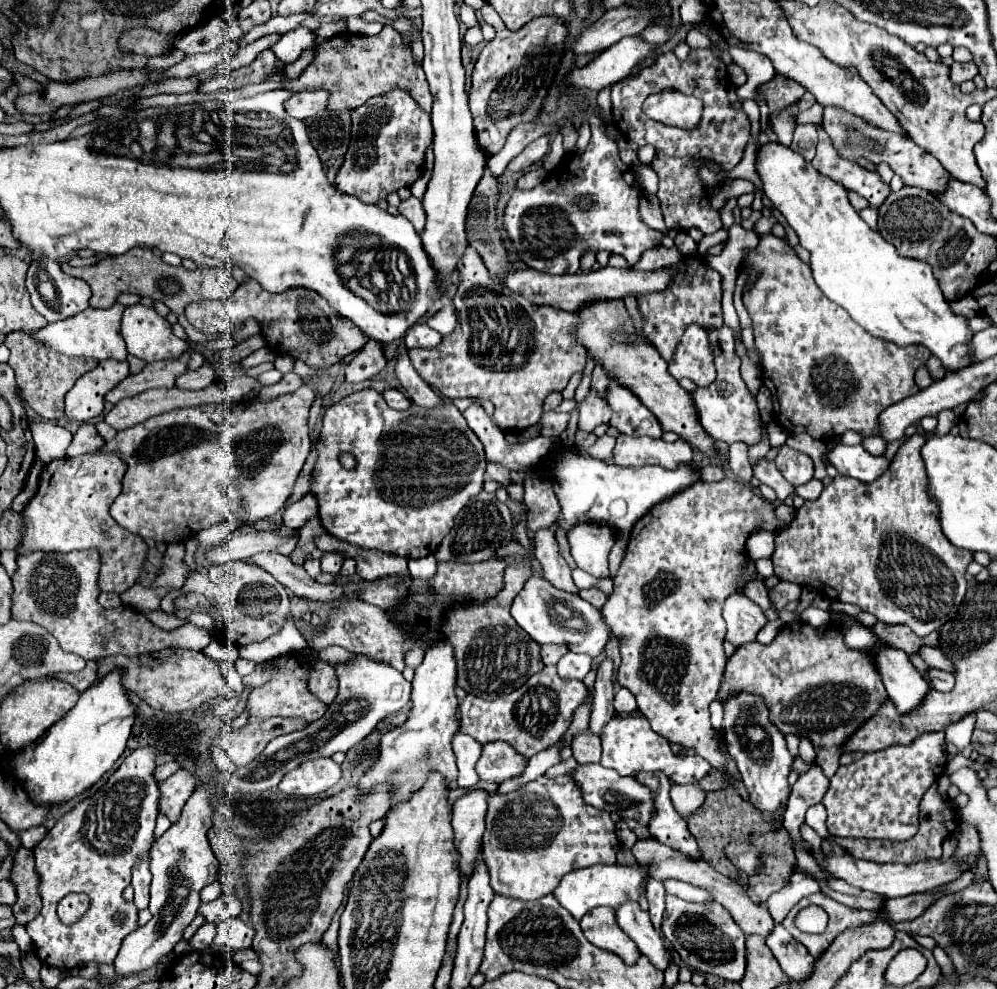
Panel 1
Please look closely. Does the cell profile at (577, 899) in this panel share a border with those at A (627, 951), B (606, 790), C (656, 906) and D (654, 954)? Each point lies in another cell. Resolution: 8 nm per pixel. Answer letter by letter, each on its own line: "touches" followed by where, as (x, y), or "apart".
A: touches (596, 907)
B: apart
C: touches (645, 885)
D: touches (628, 901)

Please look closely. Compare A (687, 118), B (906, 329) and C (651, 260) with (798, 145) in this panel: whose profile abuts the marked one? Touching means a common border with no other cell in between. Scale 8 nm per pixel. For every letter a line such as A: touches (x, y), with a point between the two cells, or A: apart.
A: apart
B: touches (799, 154)
C: apart

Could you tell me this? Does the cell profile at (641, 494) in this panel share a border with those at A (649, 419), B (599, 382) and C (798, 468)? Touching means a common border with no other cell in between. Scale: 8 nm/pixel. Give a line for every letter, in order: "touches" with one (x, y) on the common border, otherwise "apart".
A: apart
B: apart
C: apart

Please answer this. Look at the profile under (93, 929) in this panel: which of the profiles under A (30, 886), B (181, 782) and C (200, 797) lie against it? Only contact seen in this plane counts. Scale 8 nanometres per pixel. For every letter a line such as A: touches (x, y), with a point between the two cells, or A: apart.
A: touches (39, 888)
B: touches (159, 799)
C: touches (121, 943)

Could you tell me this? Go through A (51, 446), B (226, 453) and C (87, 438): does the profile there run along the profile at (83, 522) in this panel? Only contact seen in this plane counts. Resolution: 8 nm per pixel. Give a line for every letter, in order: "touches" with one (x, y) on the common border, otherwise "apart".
A: touches (55, 459)
B: touches (119, 494)
C: touches (83, 454)

